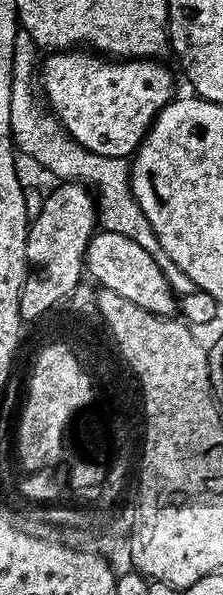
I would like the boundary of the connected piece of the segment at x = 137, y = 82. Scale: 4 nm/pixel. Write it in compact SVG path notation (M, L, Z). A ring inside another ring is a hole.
M55 50L41 64L41 92L45 104L72 139L93 154L134 157L140 142L147 137L157 114L170 100L176 99L171 72L155 58L108 58L91 50Z

